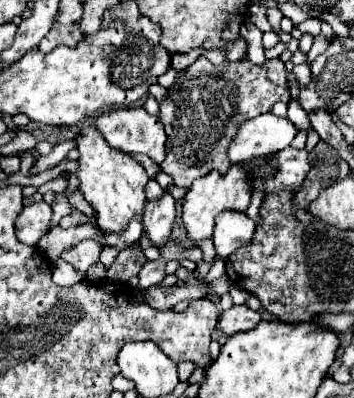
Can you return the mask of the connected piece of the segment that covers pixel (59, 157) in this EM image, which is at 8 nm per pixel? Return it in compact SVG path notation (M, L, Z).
M69 139L69 141L63 141L63 143L55 145L55 149L49 155L39 155L39 159L35 161L35 165L29 169L29 175L37 175L41 171L47 171L51 167L57 167L67 157L67 153L73 147L75 147L75 143L73 143L73 139Z

